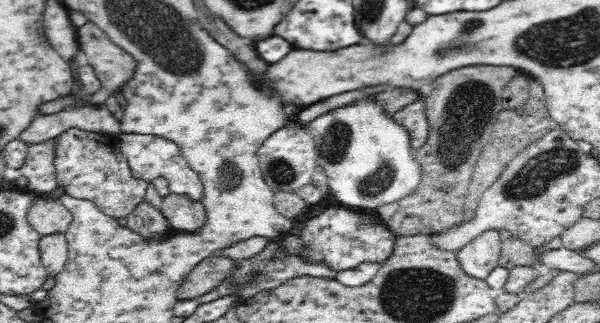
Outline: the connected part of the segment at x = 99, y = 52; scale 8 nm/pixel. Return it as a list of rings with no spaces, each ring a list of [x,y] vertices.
[[[89,22],[76,31],[84,61],[94,68],[102,84],[99,92],[90,96],[90,102],[92,105],[104,103],[134,77],[136,62],[131,54],[115,46],[95,24]]]

